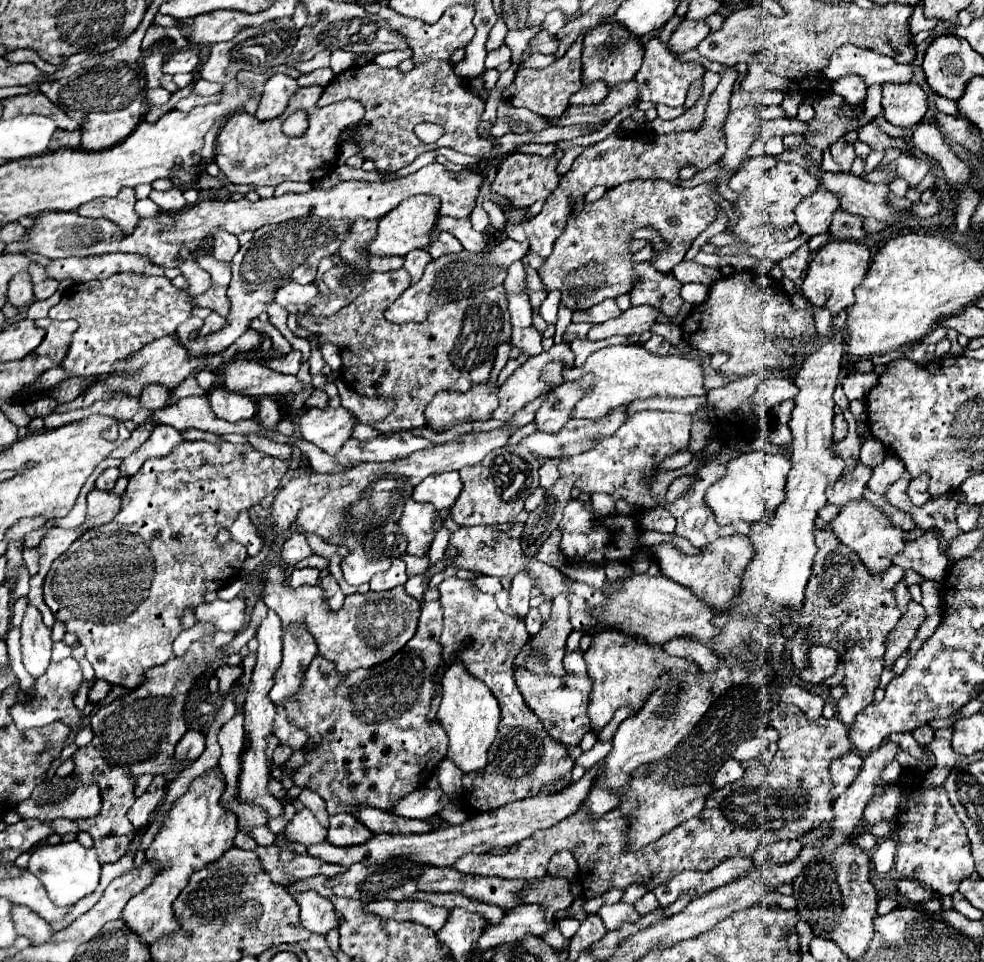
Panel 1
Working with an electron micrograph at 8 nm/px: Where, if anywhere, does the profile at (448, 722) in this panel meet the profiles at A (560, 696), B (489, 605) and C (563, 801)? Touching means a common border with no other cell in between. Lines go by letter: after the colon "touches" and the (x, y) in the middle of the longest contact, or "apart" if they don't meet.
A: apart
B: touches (498, 705)
C: apart

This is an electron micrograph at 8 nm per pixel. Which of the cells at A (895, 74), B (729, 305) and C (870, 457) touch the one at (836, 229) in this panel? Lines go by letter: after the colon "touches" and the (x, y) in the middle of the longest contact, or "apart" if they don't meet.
A: apart
B: apart
C: apart

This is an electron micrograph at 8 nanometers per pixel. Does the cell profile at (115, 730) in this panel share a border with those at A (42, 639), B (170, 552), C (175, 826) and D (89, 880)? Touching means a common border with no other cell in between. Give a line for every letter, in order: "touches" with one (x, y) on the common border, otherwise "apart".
A: apart
B: touches (148, 670)
C: apart
D: touches (96, 854)

